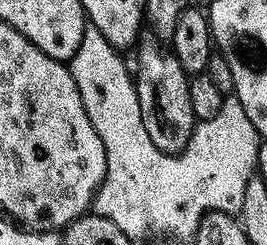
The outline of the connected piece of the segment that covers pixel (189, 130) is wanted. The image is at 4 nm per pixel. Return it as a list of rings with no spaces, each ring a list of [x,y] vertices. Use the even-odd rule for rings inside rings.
[[[142,40],[136,46],[138,49],[135,84],[139,111],[143,115],[143,127],[147,127],[147,135],[151,135],[151,143],[155,143],[155,147],[159,147],[165,153],[179,153],[191,139],[195,124],[189,90],[191,77],[183,71],[173,52],[166,46],[164,49],[160,40],[152,40]]]

